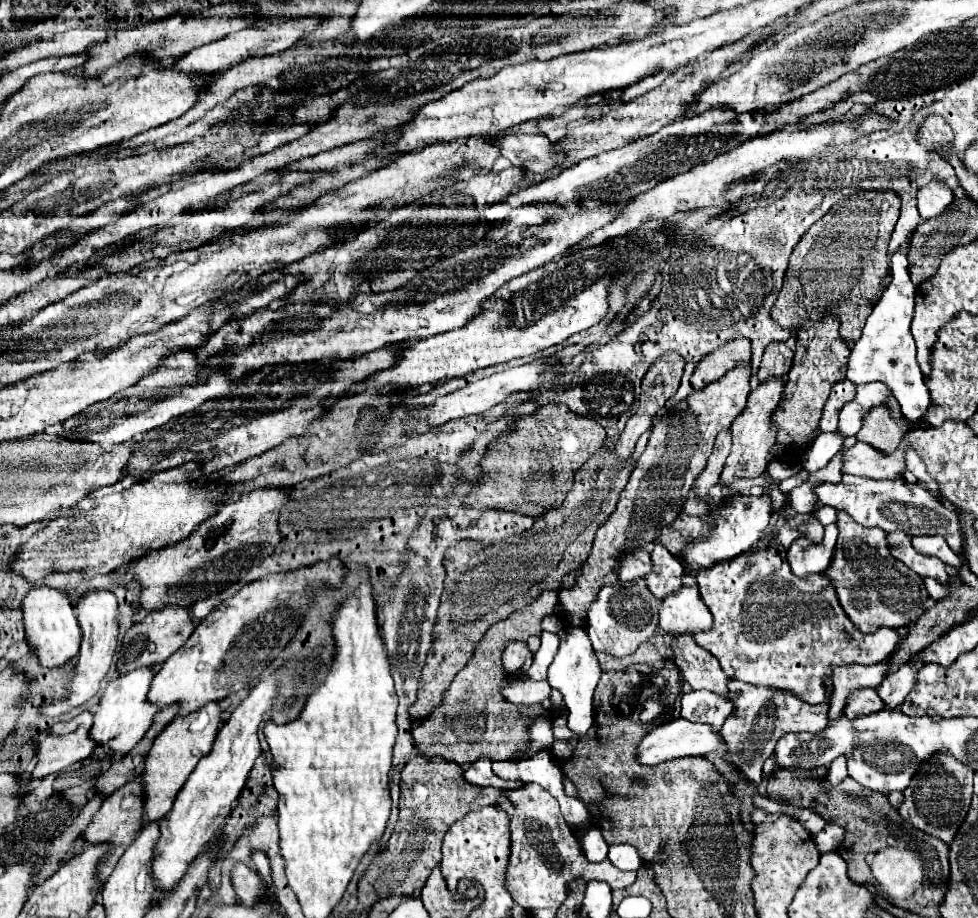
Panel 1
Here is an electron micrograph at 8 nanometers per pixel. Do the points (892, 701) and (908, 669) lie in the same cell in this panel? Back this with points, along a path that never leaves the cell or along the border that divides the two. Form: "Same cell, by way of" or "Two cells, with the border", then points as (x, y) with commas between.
Same cell, by way of (904, 686)

